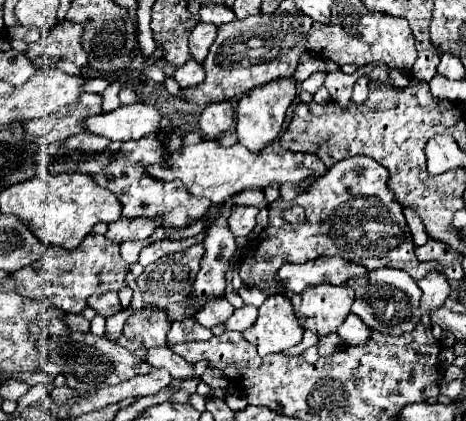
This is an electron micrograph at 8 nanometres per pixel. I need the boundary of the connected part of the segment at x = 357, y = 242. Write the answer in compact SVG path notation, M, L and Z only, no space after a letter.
M350 156L326 170L326 176L318 178L308 192L300 194L294 204L306 210L306 222L286 222L284 212L290 202L278 198L270 204L270 224L262 230L256 244L244 248L240 260L240 278L248 288L270 290L270 294L282 292L272 278L284 262L308 262L320 256L342 256L354 264L362 264L368 270L374 268L400 268L414 280L420 280L430 270L442 272L440 264L422 264L414 256L414 242L410 228L404 220L402 206L394 200L394 192L388 186L388 172L376 160L368 156Z

